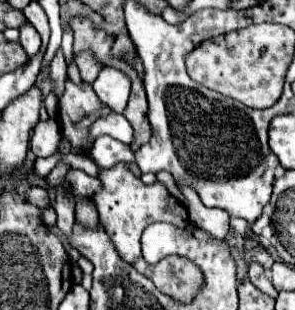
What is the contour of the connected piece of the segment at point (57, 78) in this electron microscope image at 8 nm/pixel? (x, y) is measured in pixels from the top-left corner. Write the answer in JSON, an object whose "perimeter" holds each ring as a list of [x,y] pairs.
{"perimeter":[[[58,50],[58,54],[50,62],[50,78],[52,78],[52,92],[60,96],[64,92],[64,82],[66,82],[66,60],[62,50]]]}

